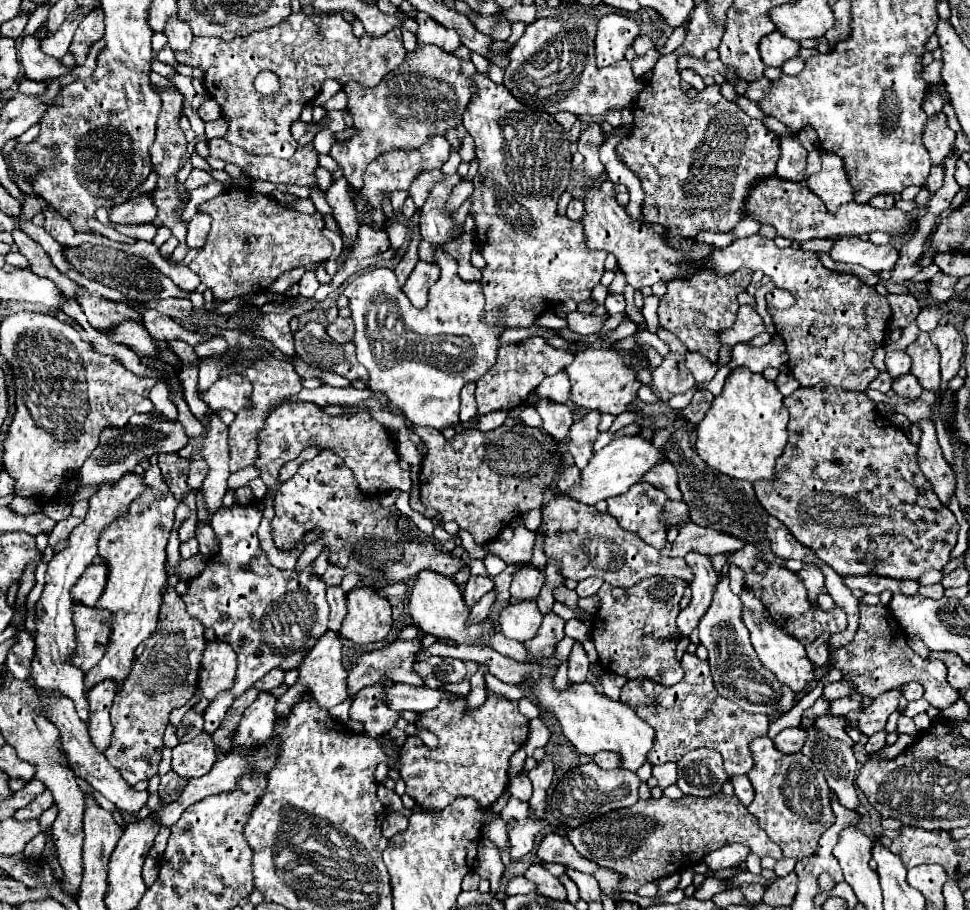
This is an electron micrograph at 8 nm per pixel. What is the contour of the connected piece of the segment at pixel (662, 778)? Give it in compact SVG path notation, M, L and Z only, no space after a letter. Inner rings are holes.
M664 763L664 765L654 765L652 775L658 779L658 787L666 789L668 785L676 783L676 763Z

